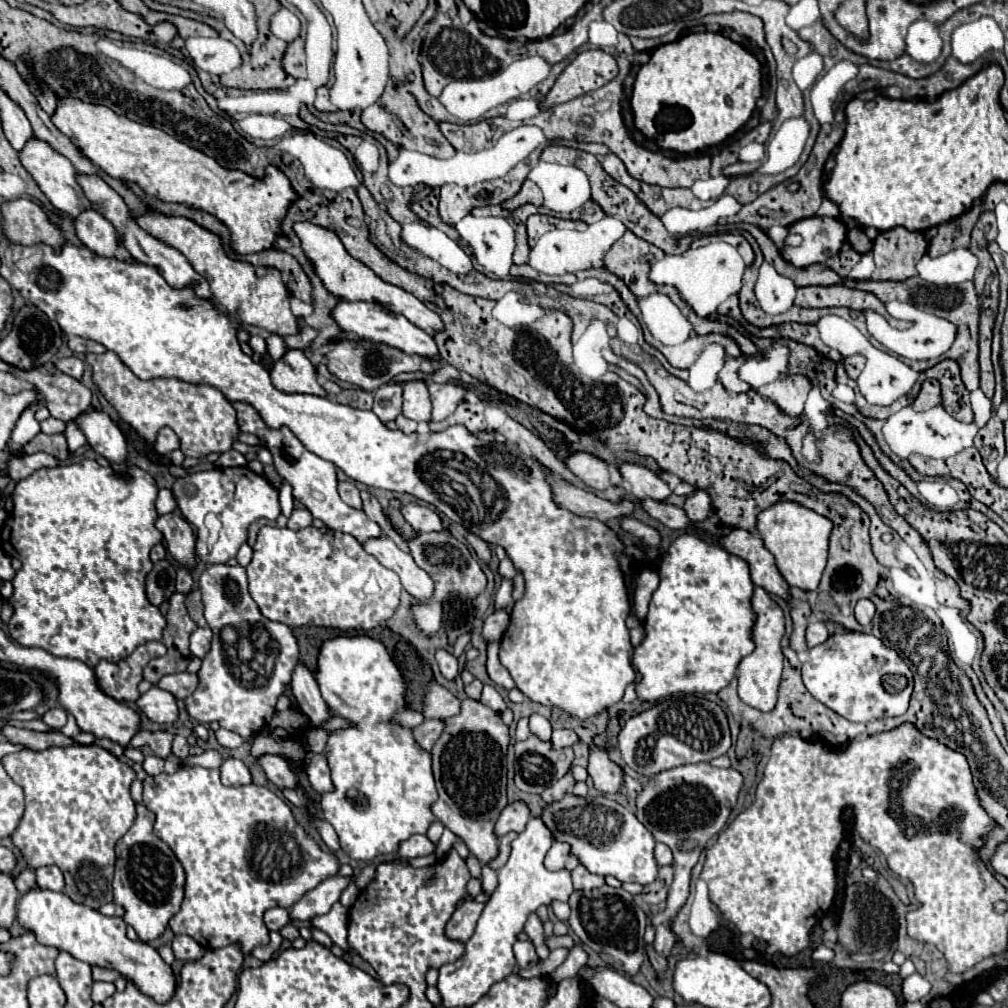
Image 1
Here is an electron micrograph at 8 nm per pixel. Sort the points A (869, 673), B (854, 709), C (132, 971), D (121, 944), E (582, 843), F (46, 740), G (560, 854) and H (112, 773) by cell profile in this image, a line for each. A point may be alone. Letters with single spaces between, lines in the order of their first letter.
A B
C D
E
F
G
H

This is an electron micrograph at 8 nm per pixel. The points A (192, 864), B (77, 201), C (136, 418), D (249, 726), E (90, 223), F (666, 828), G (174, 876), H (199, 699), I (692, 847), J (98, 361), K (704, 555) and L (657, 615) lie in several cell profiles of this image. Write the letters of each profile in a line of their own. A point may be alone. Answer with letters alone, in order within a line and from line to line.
A
B
C J
D H
E
F I
G
K L

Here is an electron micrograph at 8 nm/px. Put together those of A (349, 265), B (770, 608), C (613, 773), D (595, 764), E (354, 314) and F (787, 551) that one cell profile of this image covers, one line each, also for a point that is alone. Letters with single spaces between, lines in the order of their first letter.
A
B
C D
E
F

